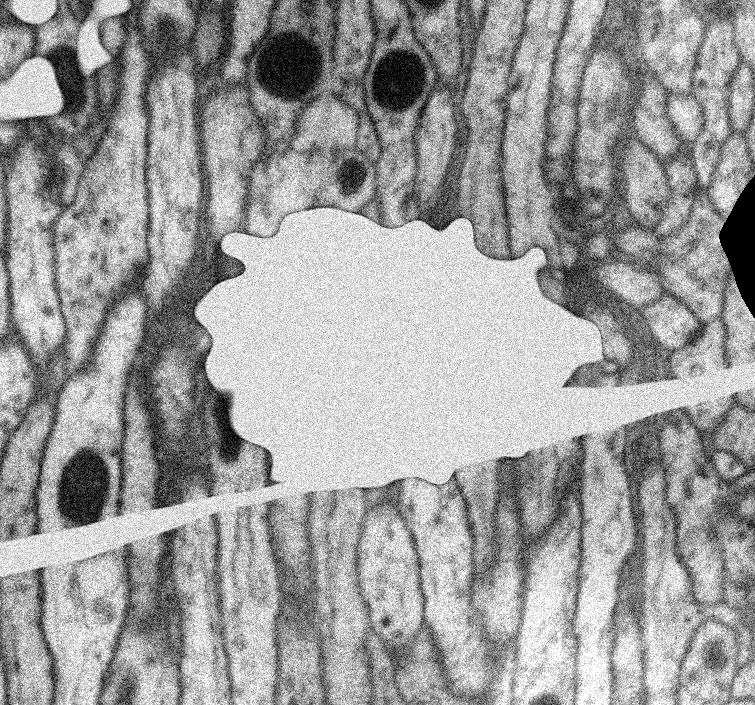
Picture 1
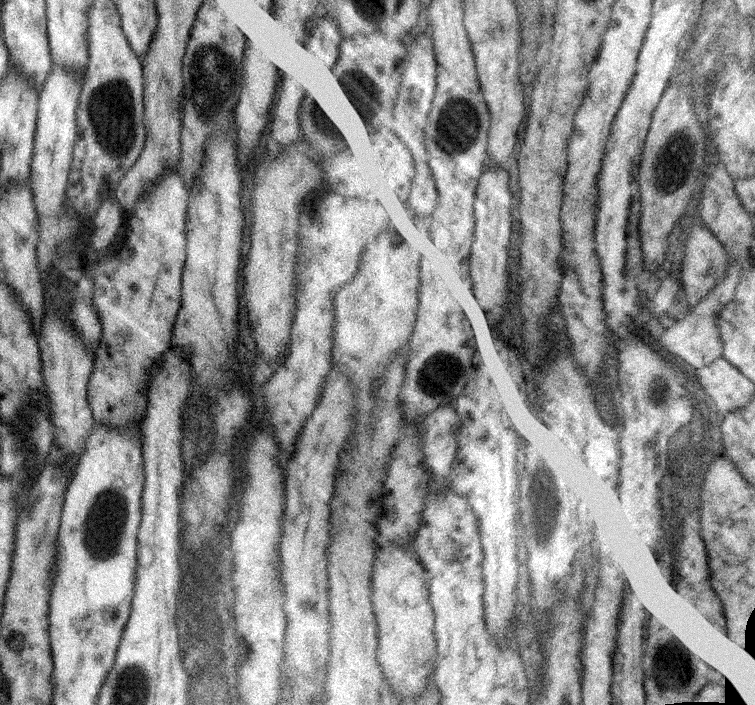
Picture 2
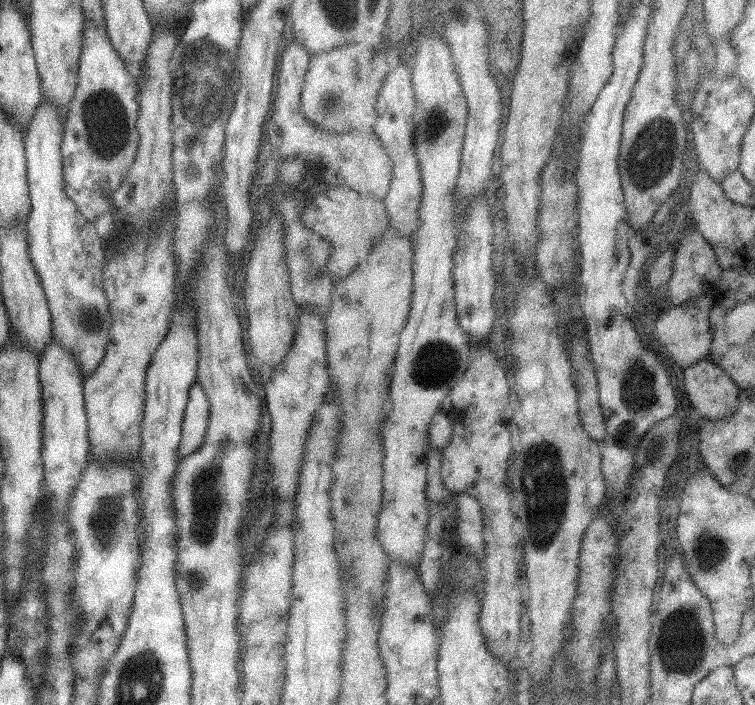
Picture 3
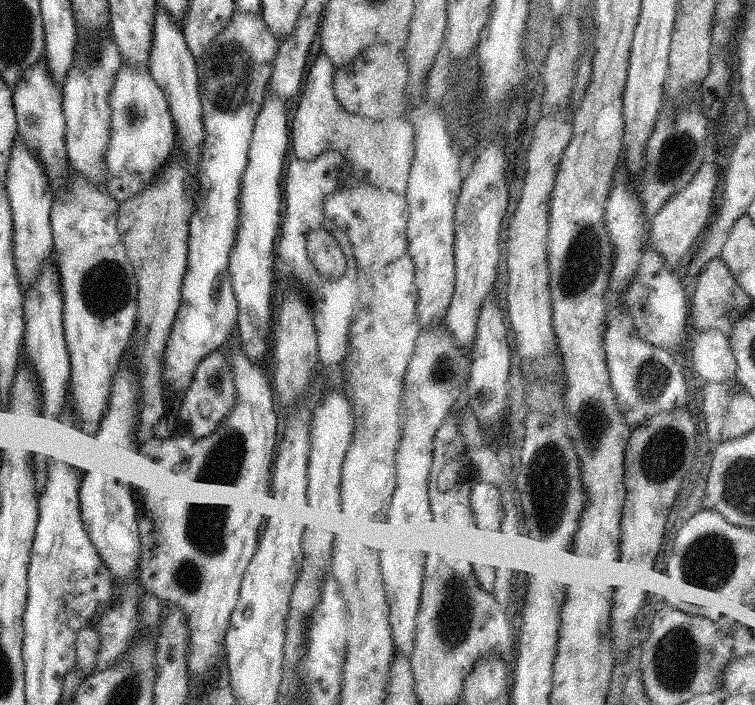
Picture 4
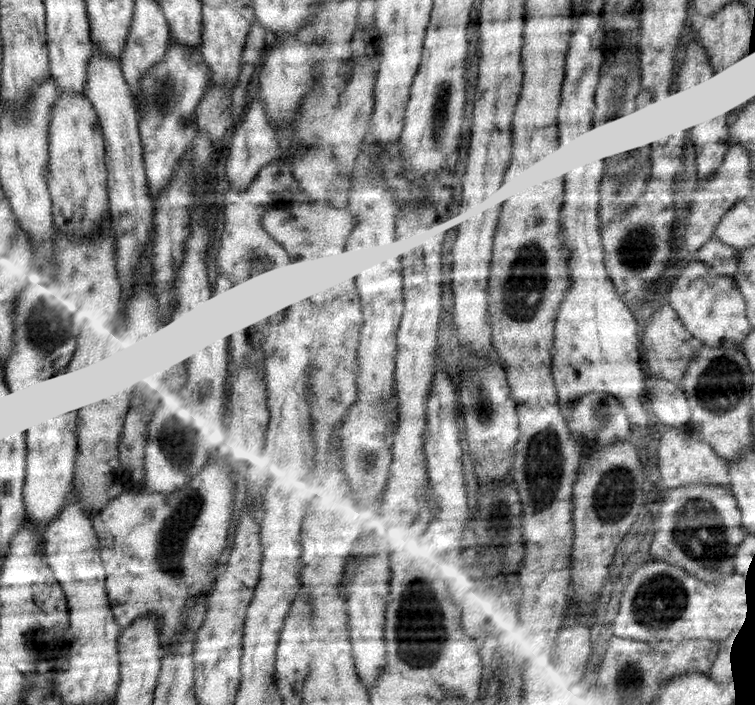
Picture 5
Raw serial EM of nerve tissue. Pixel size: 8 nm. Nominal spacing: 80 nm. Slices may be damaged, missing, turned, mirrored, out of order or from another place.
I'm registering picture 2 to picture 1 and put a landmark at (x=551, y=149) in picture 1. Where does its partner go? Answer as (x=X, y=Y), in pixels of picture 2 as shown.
(x=607, y=216)

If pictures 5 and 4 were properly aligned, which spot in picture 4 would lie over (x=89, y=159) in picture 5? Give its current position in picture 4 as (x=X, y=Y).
(x=156, y=143)

